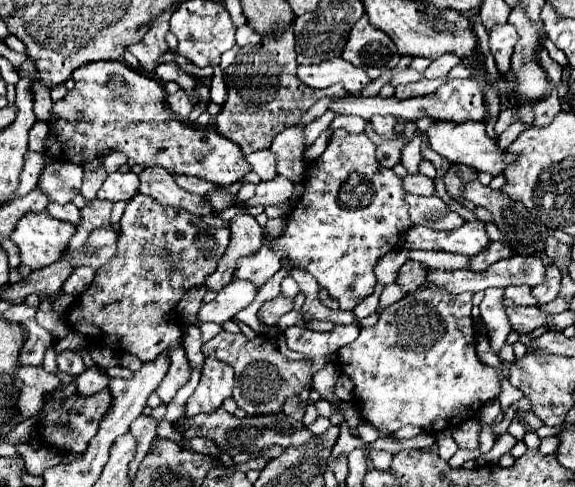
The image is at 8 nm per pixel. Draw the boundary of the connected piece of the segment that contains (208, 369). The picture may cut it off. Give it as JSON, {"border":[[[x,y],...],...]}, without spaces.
{"border":[[[206,358],[202,368],[202,378],[194,394],[186,402],[186,416],[194,416],[200,412],[214,412],[222,406],[226,398],[232,396],[234,386],[234,370],[220,360]]]}

